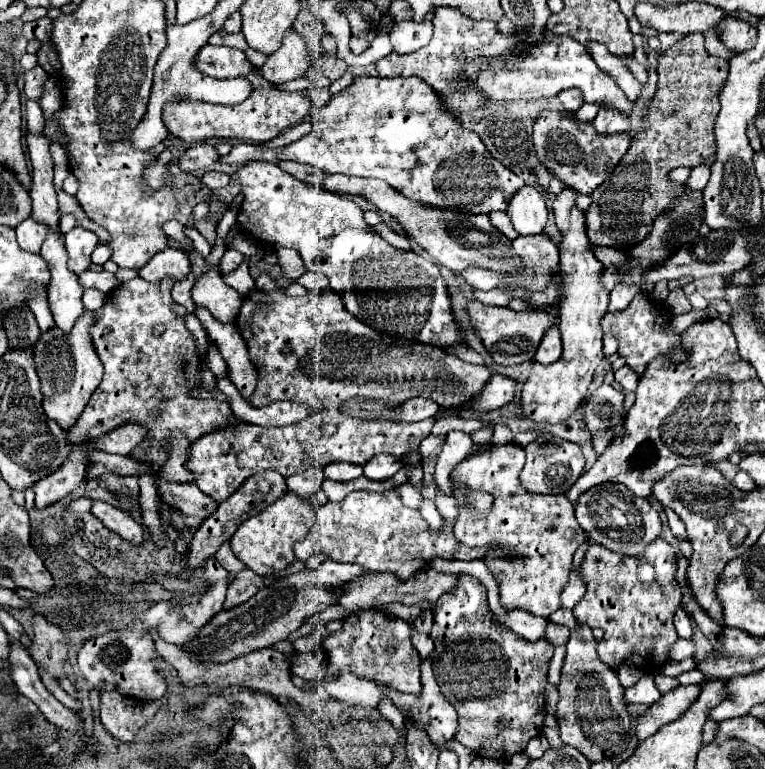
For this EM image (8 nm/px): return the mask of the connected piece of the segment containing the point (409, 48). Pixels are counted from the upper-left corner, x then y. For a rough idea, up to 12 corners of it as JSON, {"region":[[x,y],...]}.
{"region":[[431,21],[393,25],[395,53],[413,53],[431,41]]}

